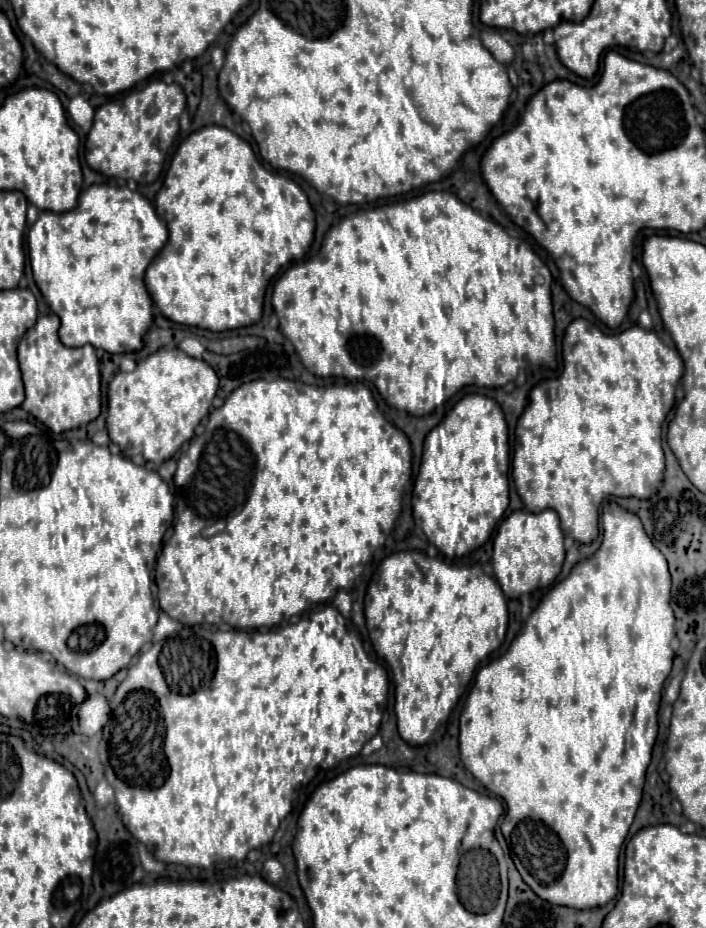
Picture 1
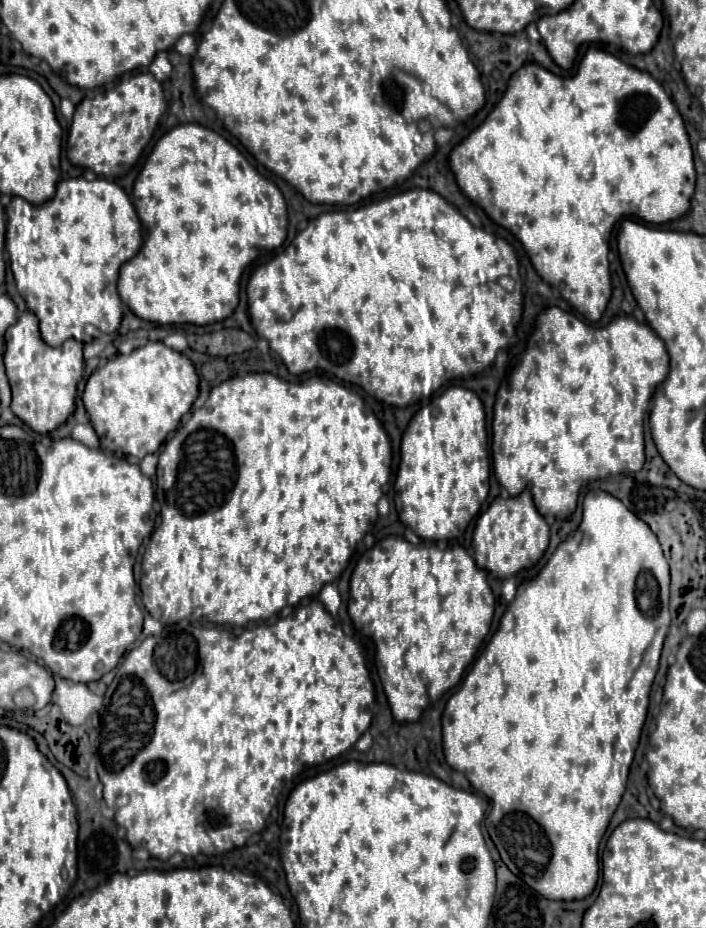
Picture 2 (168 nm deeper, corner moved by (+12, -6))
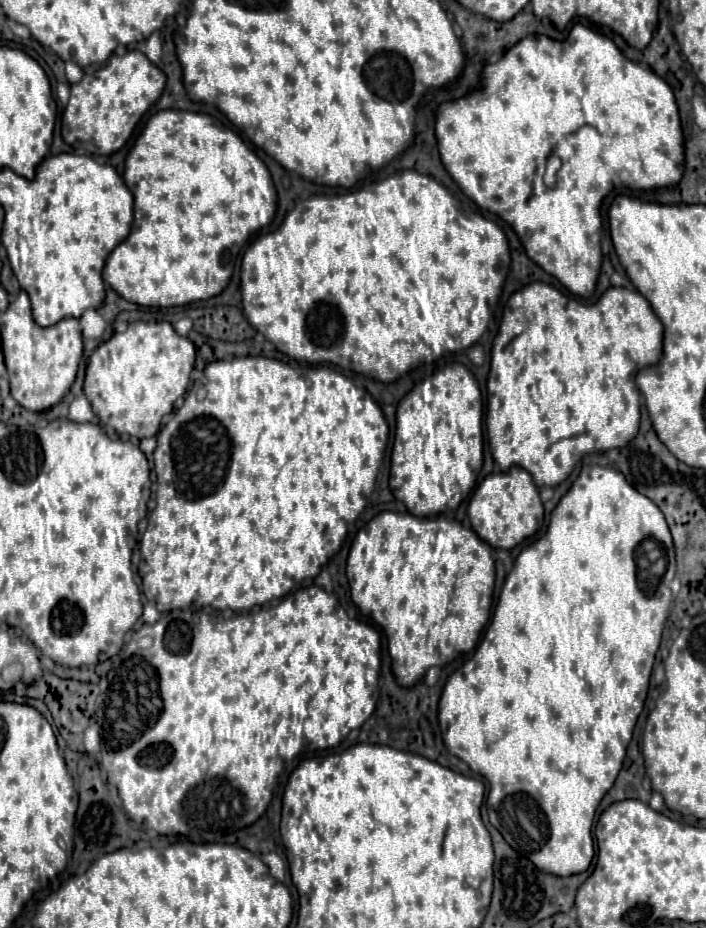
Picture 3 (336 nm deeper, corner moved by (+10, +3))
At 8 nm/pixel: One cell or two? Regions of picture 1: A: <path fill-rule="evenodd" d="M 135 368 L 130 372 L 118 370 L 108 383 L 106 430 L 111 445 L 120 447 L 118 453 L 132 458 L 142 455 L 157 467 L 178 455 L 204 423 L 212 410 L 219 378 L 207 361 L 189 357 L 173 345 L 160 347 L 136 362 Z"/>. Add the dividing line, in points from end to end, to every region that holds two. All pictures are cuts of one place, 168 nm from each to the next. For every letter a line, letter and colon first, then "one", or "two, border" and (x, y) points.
A: one

